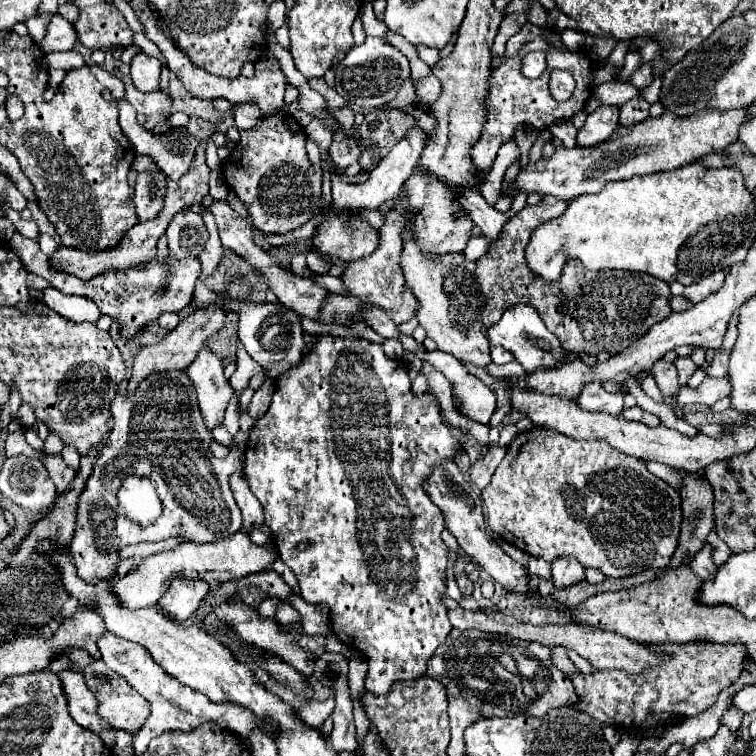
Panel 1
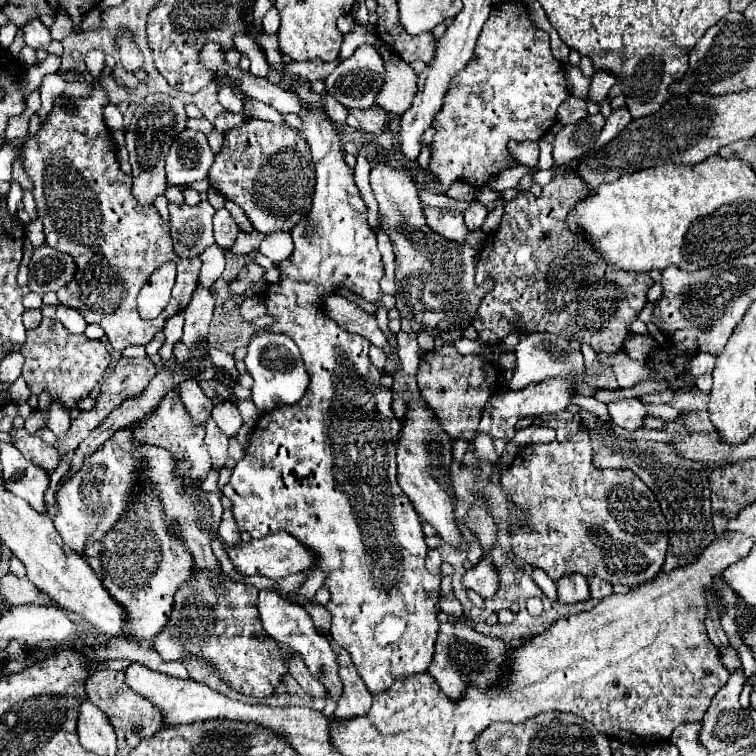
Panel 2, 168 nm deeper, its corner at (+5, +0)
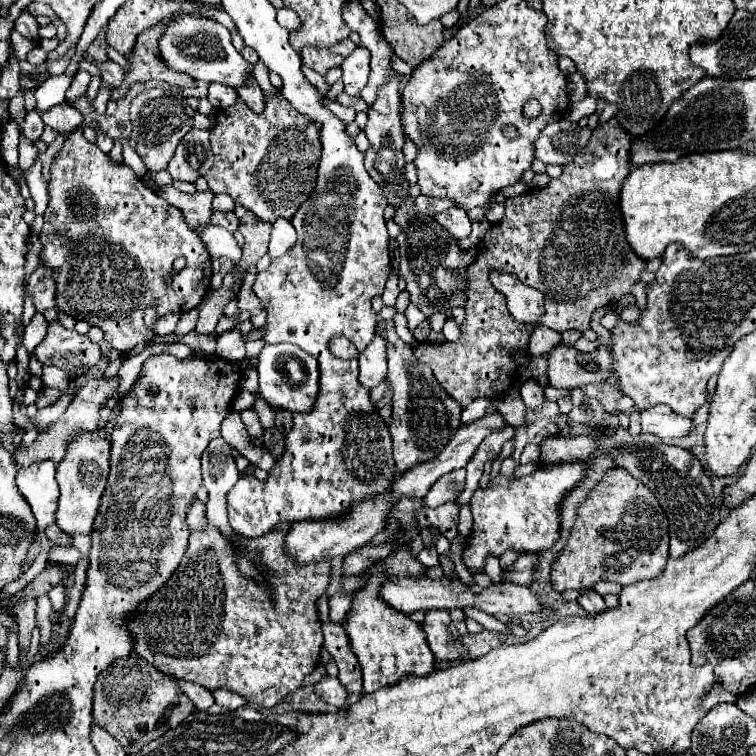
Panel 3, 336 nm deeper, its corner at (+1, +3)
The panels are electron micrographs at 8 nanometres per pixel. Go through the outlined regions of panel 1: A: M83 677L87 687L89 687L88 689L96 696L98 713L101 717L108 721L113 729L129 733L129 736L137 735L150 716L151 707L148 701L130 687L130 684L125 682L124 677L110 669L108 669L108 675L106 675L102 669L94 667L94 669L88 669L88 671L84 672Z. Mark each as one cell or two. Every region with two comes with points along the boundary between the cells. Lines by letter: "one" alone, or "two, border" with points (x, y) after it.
A: one

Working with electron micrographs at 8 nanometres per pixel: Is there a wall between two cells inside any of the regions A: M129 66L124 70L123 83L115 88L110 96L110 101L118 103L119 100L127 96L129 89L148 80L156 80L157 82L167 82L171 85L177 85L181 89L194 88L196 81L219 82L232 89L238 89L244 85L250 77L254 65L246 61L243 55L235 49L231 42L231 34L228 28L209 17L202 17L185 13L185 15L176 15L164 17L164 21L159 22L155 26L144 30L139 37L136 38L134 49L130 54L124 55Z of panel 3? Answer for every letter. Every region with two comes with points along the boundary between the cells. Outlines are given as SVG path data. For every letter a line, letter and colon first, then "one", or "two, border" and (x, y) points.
A: two, border (164, 21), (163, 31), (156, 41), (158, 57), (170, 69), (186, 73), (195, 81)

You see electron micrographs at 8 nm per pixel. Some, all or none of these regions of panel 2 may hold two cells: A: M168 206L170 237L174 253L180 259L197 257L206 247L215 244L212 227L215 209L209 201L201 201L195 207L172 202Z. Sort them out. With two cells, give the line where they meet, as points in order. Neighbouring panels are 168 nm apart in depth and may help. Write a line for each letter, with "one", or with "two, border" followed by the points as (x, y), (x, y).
A: one

